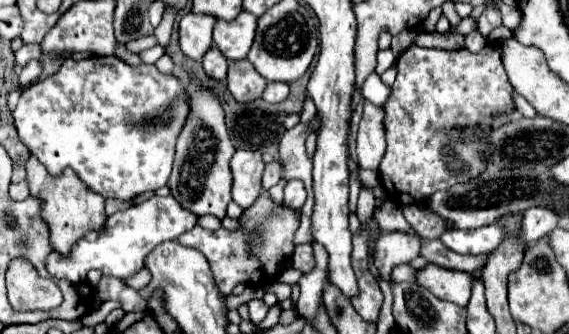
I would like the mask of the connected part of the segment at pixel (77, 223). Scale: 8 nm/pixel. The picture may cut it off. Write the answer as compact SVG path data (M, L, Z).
M30 157L26 163L26 171L30 195L42 203L40 215L48 225L52 251L60 253L62 257L68 257L70 249L78 239L86 237L90 231L104 231L104 199L98 193L88 193L88 189L84 189L84 183L80 181L80 177L76 177L76 173L72 173L72 169L68 169L64 177L48 177L46 169L34 157Z

